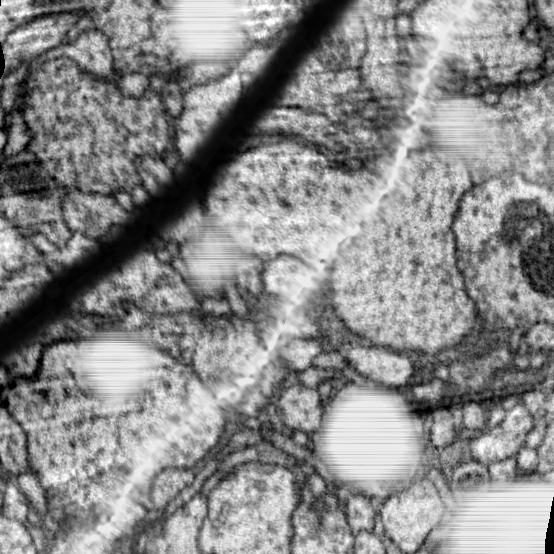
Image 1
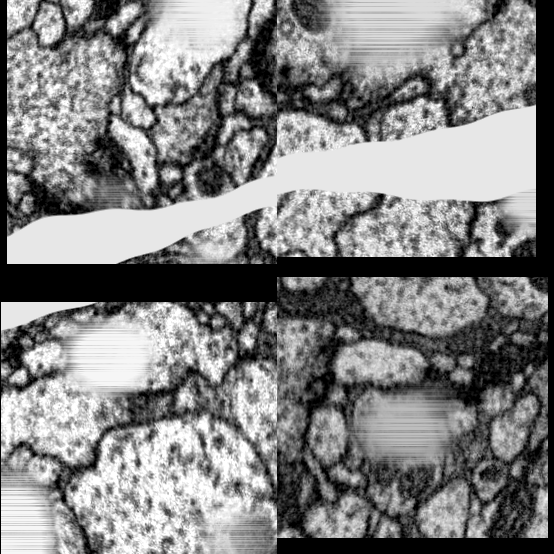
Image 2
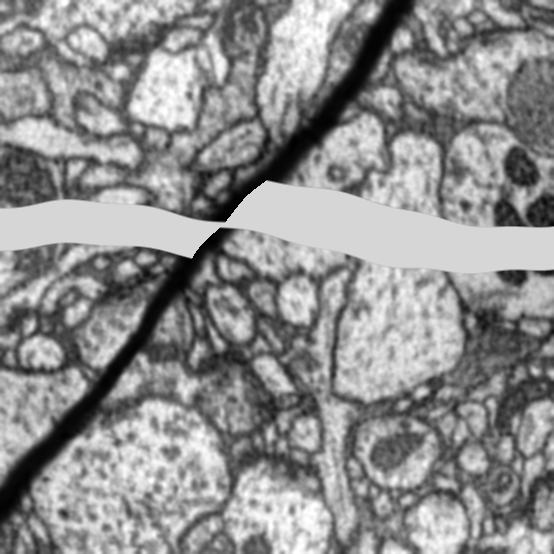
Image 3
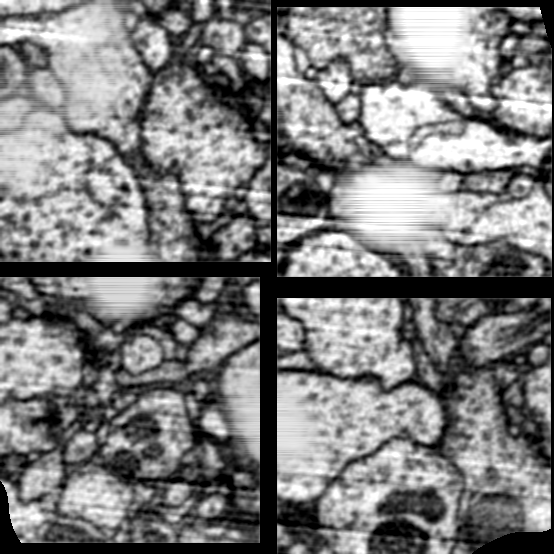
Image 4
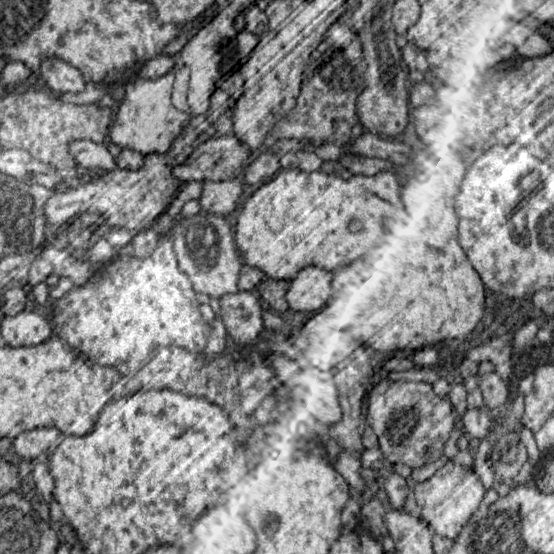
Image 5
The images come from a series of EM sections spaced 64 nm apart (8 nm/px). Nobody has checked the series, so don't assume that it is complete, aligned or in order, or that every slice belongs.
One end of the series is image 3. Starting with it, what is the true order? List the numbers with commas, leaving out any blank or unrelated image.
3, 5, 4, 1, 2

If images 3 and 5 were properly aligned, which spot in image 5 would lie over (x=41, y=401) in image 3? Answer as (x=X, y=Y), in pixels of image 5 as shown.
(x=17, y=370)

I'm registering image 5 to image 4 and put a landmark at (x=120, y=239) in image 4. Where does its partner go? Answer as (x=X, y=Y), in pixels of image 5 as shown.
(x=202, y=422)

